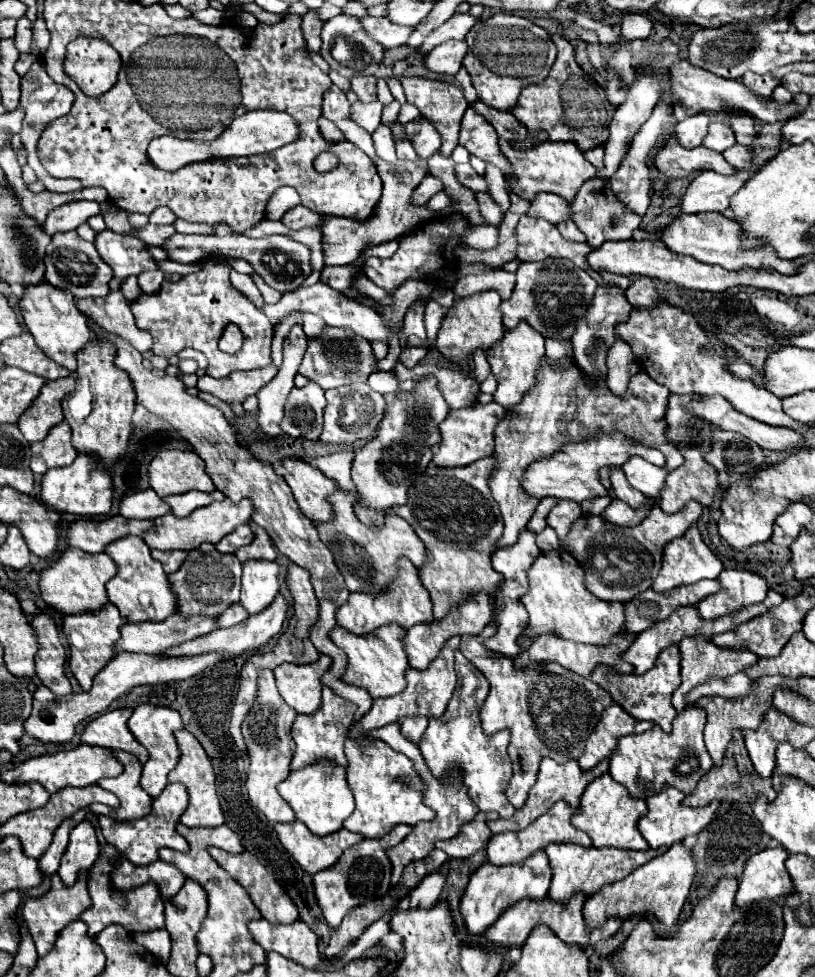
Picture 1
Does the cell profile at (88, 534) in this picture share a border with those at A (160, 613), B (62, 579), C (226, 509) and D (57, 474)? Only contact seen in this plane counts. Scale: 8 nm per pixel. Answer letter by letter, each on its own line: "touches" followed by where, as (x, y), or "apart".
A: touches (122, 537)
B: touches (85, 551)
C: touches (149, 531)
D: touches (89, 518)

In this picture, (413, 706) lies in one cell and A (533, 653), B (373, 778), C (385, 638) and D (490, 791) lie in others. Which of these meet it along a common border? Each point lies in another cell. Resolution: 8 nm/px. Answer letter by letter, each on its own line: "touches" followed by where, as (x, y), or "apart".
A: apart
B: touches (357, 744)
C: touches (400, 691)
D: touches (448, 703)

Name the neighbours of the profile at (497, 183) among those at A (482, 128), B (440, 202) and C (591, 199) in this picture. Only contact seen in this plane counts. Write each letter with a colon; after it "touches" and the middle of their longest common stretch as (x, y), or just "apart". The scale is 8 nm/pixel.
A: touches (496, 166)
B: apart
C: apart

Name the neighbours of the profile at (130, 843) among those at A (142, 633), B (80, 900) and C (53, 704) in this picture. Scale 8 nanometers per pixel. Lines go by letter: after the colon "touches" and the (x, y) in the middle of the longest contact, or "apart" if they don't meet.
A: apart
B: apart
C: apart

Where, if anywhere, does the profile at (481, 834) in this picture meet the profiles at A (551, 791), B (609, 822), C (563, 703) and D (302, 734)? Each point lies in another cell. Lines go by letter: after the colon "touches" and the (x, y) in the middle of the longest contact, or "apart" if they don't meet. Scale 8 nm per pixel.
A: touches (487, 824)
B: apart
C: apart
D: apart

